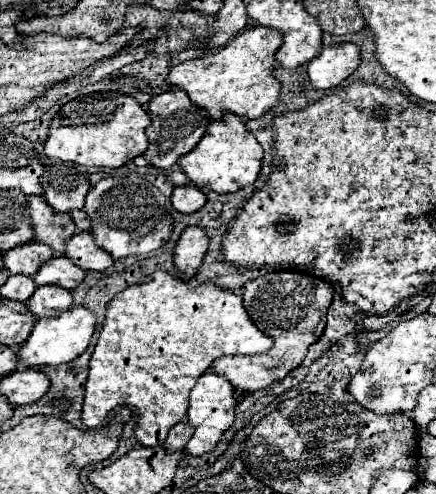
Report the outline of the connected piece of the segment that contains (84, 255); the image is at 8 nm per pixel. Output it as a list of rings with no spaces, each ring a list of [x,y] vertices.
[[[89,232],[73,234],[65,242],[63,256],[67,256],[73,264],[77,264],[83,270],[101,272],[113,264],[113,258],[103,248],[97,248],[97,244]]]

